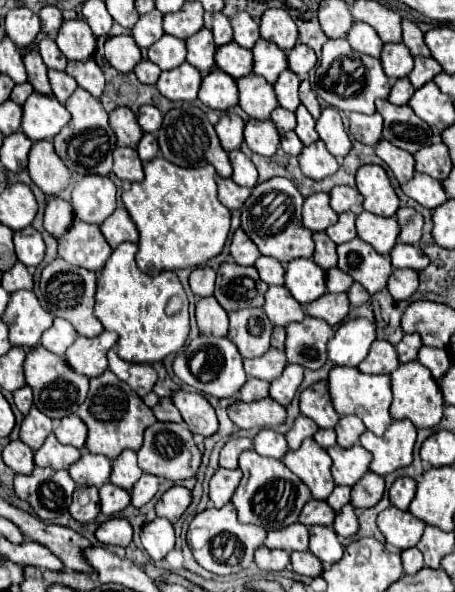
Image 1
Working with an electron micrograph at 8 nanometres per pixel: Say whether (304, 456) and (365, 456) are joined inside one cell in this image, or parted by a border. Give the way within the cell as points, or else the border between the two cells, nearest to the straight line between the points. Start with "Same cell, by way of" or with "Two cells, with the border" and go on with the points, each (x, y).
Two cells, with the border (326, 449), (326, 452), (328, 452), (333, 462), (331, 467), (331, 473), (334, 482), (337, 485)

